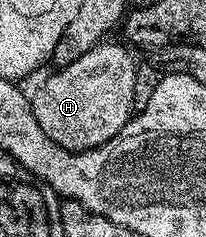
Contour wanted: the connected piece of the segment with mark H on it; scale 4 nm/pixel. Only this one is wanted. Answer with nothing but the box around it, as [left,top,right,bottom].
[31,40,138,152]

